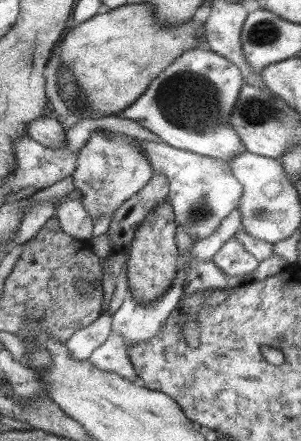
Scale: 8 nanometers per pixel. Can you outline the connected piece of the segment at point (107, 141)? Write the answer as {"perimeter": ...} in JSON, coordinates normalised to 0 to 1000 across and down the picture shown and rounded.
{"perimeter":[[[312,297],[292,322],[259,342],[239,422],[259,433],[279,478],[312,497],[329,488],[372,488],[412,456],[485,422],[505,399],[492,363],[445,315],[359,297]]]}

